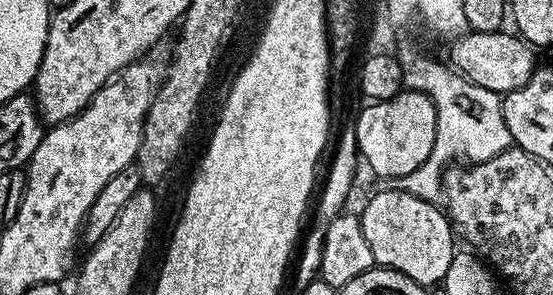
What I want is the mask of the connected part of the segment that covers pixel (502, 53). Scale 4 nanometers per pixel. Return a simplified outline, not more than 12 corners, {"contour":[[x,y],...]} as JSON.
{"contour":[[502,30],[463,33],[449,65],[499,96],[528,84],[535,47]]}

